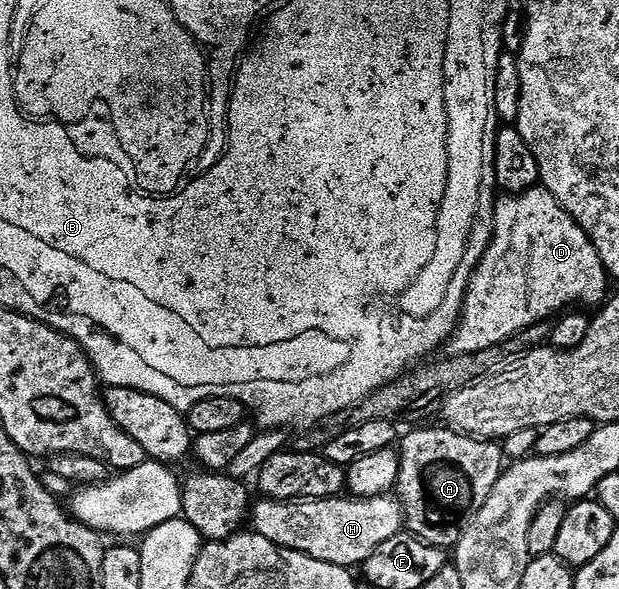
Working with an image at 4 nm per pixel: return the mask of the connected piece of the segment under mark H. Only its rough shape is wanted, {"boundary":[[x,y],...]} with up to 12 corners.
{"boundary":[[395,496],[250,509],[275,545],[351,570],[405,528]]}

